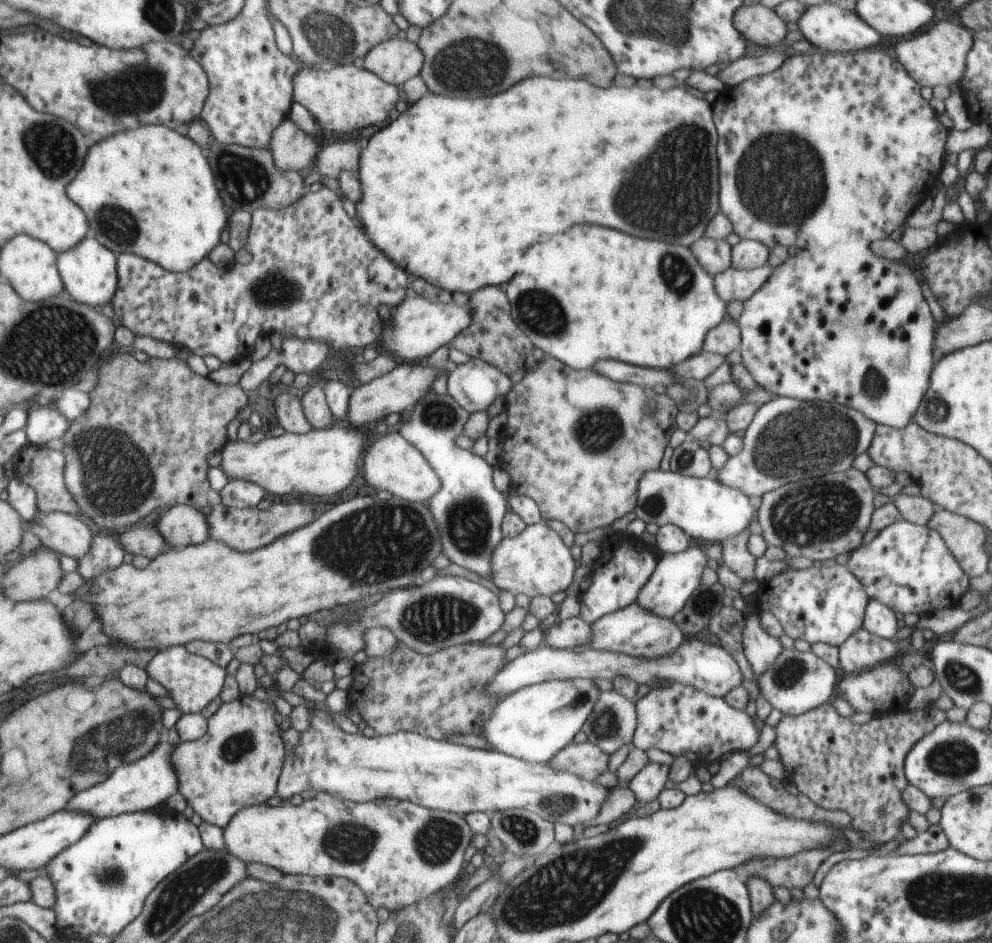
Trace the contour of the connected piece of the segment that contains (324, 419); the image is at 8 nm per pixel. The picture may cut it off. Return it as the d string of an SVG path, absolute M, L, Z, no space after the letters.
M310 386L301 398L303 411L314 429L324 429L335 424L335 418L328 406L322 386Z

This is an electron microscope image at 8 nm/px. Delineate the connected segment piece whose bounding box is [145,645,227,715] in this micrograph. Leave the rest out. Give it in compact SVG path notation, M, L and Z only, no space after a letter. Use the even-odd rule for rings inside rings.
M171 646L159 650L145 668L148 676L166 688L170 697L176 702L176 708L182 714L200 713L209 702L212 702L222 690L226 669L220 668L212 661L190 654L183 646Z

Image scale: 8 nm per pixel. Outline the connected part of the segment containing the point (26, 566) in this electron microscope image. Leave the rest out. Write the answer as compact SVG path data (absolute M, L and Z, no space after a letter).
M41 547L6 568L3 582L8 582L8 594L4 596L18 602L40 600L58 588L61 580L62 568L58 556L53 550Z

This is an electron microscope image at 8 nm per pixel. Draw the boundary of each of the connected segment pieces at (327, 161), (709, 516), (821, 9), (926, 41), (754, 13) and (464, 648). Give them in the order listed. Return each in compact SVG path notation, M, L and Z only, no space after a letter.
M358 140L352 142L334 142L319 148L315 156L317 171L324 177L339 177L342 171L354 171L359 169L359 154L361 148L358 147Z
M662 469L649 470L644 473L637 484L637 501L635 506L637 518L646 524L673 524L681 528L690 539L704 540L711 545L721 543L724 539L735 537L744 529L751 528L756 520L754 506L742 491L732 489L719 483L712 471L707 477L685 477L672 471Z
M832 3L812 5L806 8L798 19L798 30L803 38L808 40L816 50L828 51L831 53L847 53L870 48L880 42L882 37L879 31L868 26L859 15L853 10L845 11Z
M949 19L938 21L914 38L898 42L894 48L896 59L904 70L922 87L949 86L960 83L965 71L965 62L968 51L972 48L974 39L972 31L962 24L950 22Z
M761 4L742 5L733 16L734 26L743 37L756 46L774 46L780 44L788 32L786 23L773 9Z
M398 642L398 648L392 652L392 656L368 657L353 668L353 683L347 691L350 707L353 706L361 715L362 726L372 726L375 734L380 736L406 731L437 741L446 741L452 734L478 735L496 705L506 698L504 695L485 693L483 689L506 665L506 649L500 643L489 646L485 643L464 643L454 645L448 650L438 650L430 656L422 656Z

